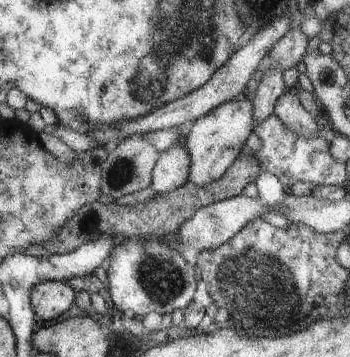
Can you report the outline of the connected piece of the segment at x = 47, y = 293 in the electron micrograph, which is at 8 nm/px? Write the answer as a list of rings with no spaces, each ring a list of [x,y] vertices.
[[[46,280],[32,287],[29,304],[35,311],[36,318],[53,320],[69,310],[75,302],[75,290],[69,288],[67,283]]]

